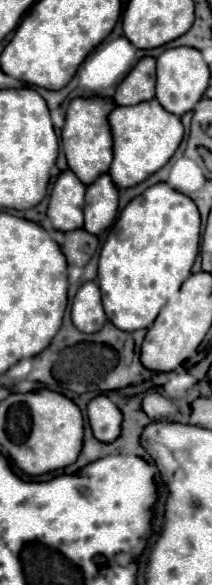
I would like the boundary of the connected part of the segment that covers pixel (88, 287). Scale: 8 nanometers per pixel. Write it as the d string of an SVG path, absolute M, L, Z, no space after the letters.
M86 282L78 288L74 304L72 304L72 322L80 332L98 332L104 322L106 314L102 310L100 288L96 282Z

